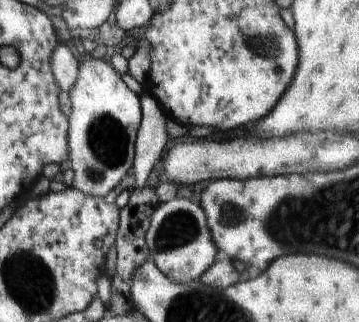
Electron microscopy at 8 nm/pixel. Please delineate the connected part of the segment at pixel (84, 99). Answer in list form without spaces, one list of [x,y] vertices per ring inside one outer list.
[[[91,56],[78,64],[78,75],[73,88],[68,92],[71,100],[71,114],[68,116],[67,148],[74,172],[71,187],[83,194],[105,197],[129,172],[134,165],[137,131],[142,120],[141,99],[133,92],[121,75],[115,71],[111,62],[98,60]]]

